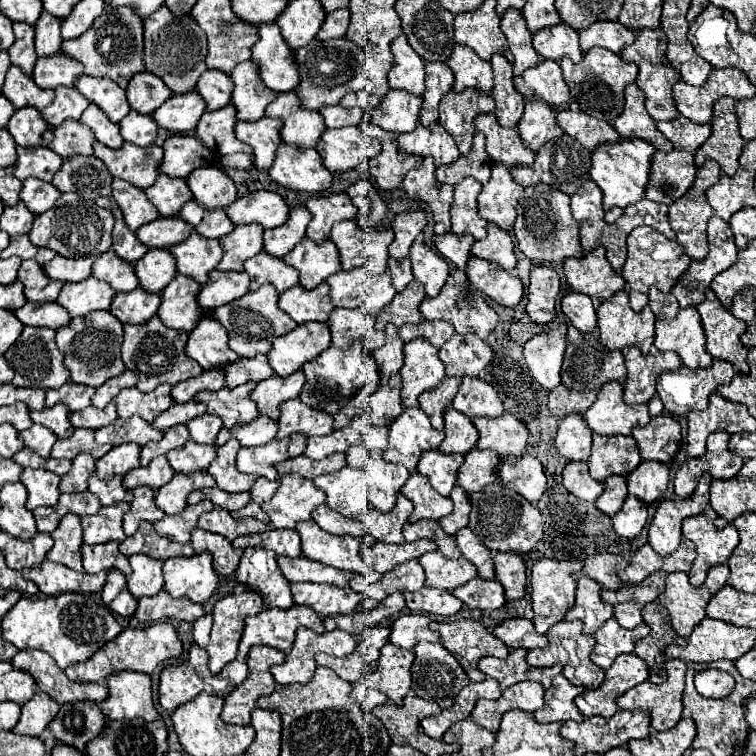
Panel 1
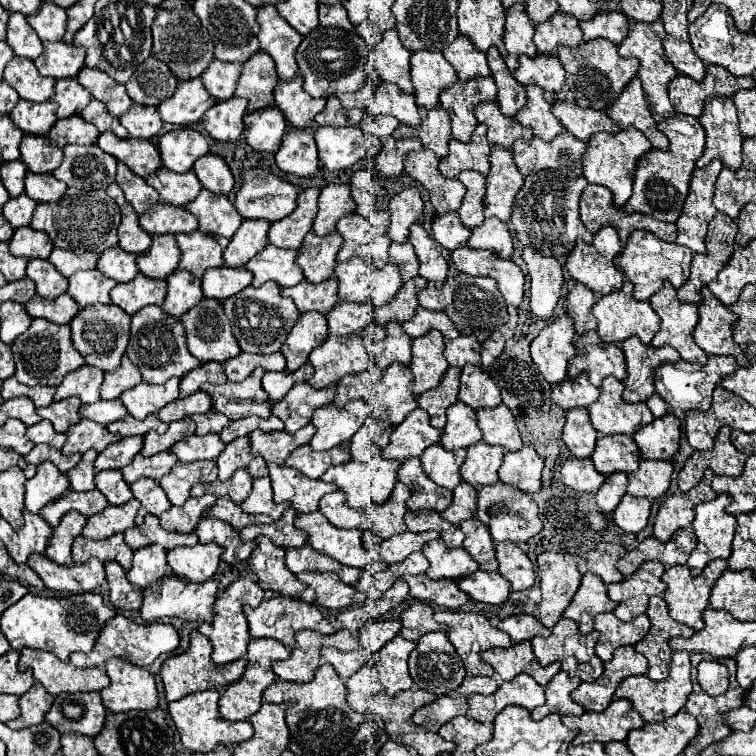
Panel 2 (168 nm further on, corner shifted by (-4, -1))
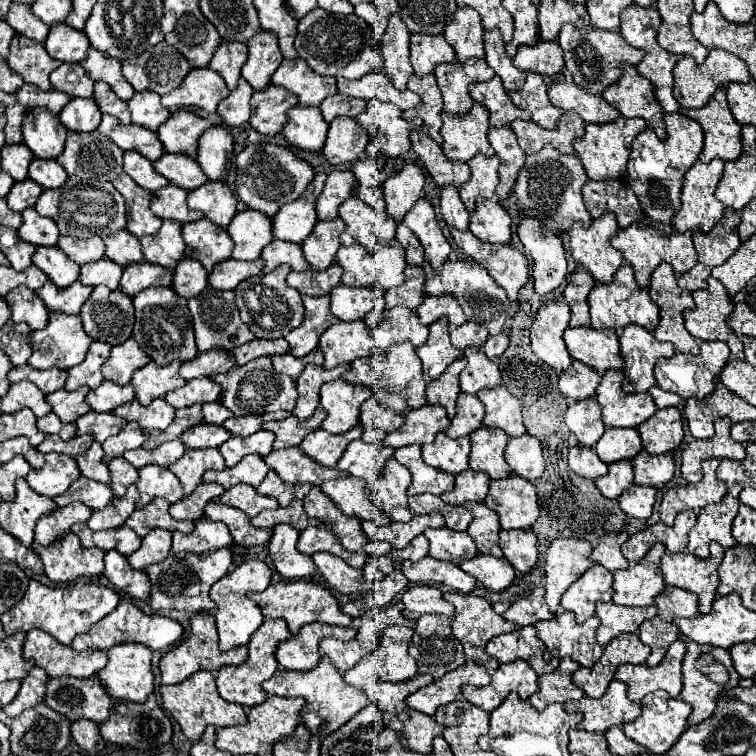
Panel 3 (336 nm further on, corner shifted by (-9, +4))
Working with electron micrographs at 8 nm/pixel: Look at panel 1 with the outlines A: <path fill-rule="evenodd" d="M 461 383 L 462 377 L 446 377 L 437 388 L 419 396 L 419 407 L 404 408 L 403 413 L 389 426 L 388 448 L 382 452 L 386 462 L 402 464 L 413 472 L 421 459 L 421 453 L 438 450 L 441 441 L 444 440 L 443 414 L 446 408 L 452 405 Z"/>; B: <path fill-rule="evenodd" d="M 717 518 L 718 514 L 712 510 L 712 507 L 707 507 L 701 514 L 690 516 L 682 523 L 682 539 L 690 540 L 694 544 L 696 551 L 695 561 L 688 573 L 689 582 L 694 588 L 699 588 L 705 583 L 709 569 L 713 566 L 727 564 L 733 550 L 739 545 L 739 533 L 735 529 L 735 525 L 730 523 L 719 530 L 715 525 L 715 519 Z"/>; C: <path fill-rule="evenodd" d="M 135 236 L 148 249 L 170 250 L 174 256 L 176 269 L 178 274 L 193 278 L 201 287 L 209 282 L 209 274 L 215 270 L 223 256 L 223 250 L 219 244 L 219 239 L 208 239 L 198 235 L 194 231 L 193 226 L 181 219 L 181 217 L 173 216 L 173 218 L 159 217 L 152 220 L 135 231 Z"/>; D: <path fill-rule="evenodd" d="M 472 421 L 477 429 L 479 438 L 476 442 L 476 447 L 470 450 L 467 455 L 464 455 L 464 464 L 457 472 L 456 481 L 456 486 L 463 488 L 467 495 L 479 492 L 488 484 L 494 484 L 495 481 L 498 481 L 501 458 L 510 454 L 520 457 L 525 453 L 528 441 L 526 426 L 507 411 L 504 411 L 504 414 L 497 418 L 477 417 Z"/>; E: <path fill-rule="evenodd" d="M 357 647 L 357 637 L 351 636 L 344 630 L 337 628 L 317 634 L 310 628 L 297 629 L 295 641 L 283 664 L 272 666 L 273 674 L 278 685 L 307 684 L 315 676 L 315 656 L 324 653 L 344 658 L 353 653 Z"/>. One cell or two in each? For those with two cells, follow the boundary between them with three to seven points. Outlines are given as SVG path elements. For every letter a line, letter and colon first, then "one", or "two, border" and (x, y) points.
A: two, border (420, 406), (429, 422), (436, 429), (443, 431)
B: one
C: two, border (193, 230), (184, 240), (176, 243), (169, 249)
D: two, border (475, 447), (492, 449), (500, 458)
E: one

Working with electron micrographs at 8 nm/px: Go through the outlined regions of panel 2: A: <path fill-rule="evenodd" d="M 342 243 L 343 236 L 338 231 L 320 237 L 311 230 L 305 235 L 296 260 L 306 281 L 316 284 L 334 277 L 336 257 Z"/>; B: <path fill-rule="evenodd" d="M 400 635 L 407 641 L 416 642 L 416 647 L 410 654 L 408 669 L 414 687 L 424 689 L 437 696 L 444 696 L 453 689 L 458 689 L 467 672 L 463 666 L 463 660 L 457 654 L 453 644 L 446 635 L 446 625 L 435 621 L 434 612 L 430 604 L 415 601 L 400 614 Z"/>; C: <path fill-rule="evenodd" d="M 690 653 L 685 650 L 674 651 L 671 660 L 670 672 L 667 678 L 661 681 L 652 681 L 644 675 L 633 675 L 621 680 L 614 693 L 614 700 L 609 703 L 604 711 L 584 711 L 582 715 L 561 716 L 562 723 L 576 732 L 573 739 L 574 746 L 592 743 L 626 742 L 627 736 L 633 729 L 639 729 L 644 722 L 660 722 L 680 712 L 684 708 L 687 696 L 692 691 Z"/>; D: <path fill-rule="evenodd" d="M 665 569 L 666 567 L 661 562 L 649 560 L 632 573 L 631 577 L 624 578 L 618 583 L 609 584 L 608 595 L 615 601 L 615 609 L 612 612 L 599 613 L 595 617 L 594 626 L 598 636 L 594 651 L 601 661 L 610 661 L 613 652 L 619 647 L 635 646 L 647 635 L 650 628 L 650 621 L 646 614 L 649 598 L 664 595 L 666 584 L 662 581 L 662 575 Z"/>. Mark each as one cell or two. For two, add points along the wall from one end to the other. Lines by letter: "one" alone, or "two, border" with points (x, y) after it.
A: one
B: two, border (445, 632), (443, 630), (425, 632), (415, 641)
C: two, border (614, 698), (624, 697), (644, 721)
D: two, border (611, 612), (625, 621), (641, 613), (645, 614)

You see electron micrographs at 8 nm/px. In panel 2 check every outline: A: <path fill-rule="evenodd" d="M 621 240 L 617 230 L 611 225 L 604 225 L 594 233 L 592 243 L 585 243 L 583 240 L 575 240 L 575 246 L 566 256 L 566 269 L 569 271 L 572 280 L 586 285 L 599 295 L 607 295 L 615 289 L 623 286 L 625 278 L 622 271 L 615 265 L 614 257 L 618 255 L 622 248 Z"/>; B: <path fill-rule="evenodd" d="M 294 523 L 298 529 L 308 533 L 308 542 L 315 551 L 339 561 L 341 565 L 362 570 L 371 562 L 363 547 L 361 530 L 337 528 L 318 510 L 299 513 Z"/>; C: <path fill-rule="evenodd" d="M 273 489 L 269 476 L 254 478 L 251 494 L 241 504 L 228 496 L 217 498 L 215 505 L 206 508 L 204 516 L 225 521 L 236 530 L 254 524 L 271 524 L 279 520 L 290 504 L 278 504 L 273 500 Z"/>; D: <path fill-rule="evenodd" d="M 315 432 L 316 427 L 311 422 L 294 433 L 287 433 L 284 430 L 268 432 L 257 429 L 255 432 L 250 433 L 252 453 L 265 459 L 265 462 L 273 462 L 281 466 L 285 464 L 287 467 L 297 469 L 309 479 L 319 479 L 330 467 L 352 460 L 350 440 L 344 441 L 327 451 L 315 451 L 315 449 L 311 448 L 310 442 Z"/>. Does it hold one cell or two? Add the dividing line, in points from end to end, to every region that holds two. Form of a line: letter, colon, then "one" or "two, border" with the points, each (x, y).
A: one
B: one
C: two, border (240, 504), (239, 506), (246, 512), (262, 512), (274, 519)
D: two, border (309, 444), (305, 443), (298, 446), (284, 460), (285, 463)

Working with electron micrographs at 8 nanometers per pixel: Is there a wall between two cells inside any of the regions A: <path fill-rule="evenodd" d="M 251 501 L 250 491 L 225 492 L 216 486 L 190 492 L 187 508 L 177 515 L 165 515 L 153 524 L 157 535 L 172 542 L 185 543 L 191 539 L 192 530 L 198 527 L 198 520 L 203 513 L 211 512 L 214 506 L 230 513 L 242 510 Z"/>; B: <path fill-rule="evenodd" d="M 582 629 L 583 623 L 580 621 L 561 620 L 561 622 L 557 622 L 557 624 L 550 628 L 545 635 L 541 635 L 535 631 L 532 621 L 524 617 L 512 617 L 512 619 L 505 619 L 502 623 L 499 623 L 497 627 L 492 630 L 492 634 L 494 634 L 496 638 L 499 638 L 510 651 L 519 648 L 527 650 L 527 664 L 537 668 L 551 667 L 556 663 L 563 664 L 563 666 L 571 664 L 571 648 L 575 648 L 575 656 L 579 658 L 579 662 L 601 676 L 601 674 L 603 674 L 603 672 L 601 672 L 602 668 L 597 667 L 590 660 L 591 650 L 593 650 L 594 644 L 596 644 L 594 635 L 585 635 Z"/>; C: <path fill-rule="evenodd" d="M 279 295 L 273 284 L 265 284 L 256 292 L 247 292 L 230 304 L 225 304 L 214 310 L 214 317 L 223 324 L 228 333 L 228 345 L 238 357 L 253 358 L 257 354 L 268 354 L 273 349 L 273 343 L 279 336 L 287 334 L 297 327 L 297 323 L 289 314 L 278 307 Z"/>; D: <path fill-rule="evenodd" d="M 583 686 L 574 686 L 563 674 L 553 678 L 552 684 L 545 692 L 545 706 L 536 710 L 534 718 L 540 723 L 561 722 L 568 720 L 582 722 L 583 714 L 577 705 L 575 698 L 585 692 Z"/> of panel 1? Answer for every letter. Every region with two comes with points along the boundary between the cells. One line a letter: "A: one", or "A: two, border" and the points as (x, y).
A: two, border (188, 505), (203, 499), (208, 499), (214, 505)
B: two, border (544, 635), (547, 640), (546, 644), (543, 647), (534, 647), (528, 651)
C: one
D: one

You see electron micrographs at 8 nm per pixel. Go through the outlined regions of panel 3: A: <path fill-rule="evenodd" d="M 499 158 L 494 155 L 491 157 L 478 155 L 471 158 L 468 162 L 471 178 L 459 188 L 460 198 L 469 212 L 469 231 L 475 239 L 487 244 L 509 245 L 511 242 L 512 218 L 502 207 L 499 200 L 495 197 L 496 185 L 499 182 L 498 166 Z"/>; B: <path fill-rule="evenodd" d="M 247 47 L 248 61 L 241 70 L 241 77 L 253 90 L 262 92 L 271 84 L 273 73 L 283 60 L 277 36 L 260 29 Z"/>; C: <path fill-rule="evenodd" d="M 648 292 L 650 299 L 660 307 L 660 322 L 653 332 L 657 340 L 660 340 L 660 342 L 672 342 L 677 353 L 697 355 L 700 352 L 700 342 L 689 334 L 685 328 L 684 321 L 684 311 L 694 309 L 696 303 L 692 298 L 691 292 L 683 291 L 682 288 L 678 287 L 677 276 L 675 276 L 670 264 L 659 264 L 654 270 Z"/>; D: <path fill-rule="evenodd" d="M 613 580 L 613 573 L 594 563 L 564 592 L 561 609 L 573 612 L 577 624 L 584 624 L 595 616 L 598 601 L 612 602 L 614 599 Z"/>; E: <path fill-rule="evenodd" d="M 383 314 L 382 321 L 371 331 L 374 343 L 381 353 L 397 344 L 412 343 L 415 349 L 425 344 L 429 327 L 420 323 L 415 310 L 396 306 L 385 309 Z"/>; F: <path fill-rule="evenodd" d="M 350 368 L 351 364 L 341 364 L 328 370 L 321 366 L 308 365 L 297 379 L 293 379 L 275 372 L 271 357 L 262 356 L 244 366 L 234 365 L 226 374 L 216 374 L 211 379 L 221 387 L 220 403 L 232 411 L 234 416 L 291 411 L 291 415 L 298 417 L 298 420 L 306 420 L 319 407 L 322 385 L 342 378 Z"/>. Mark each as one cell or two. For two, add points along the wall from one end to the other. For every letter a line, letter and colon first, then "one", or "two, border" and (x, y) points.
A: two, border (495, 198), (482, 198), (476, 204), (471, 215)
B: one
C: one
D: one
E: one
F: two, border (295, 379), (296, 399), (291, 411)

